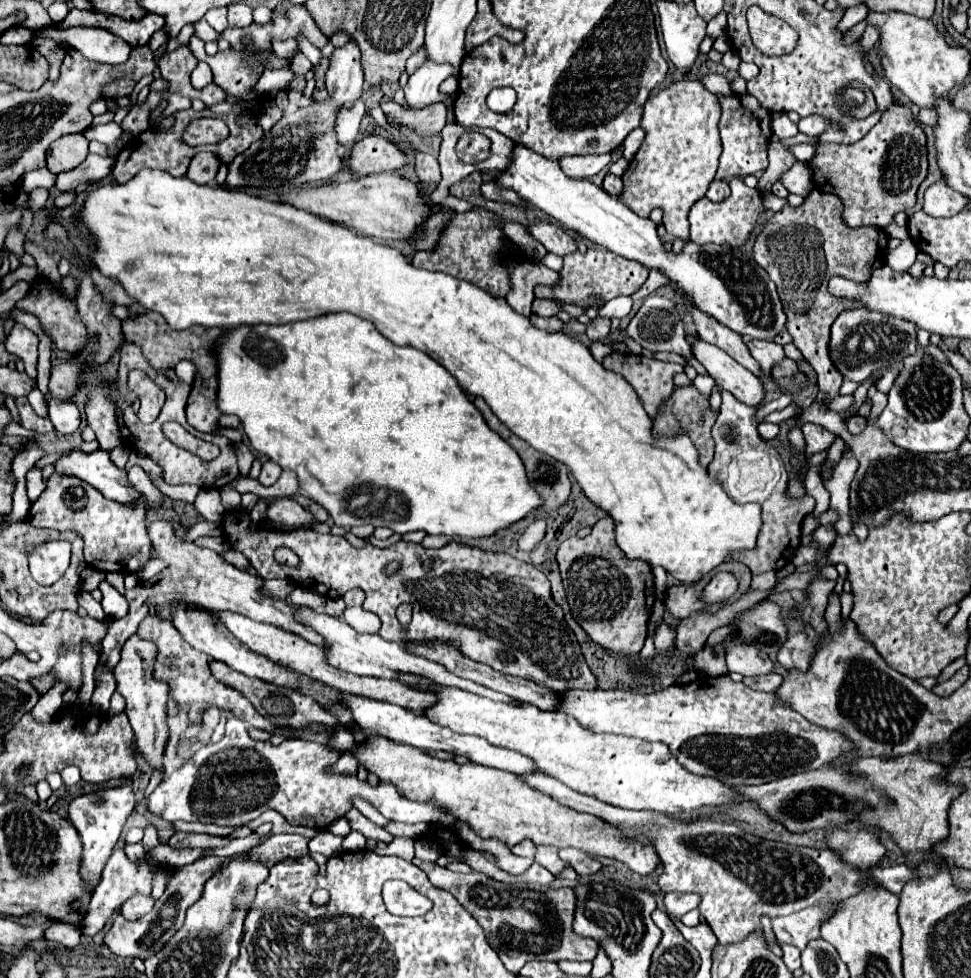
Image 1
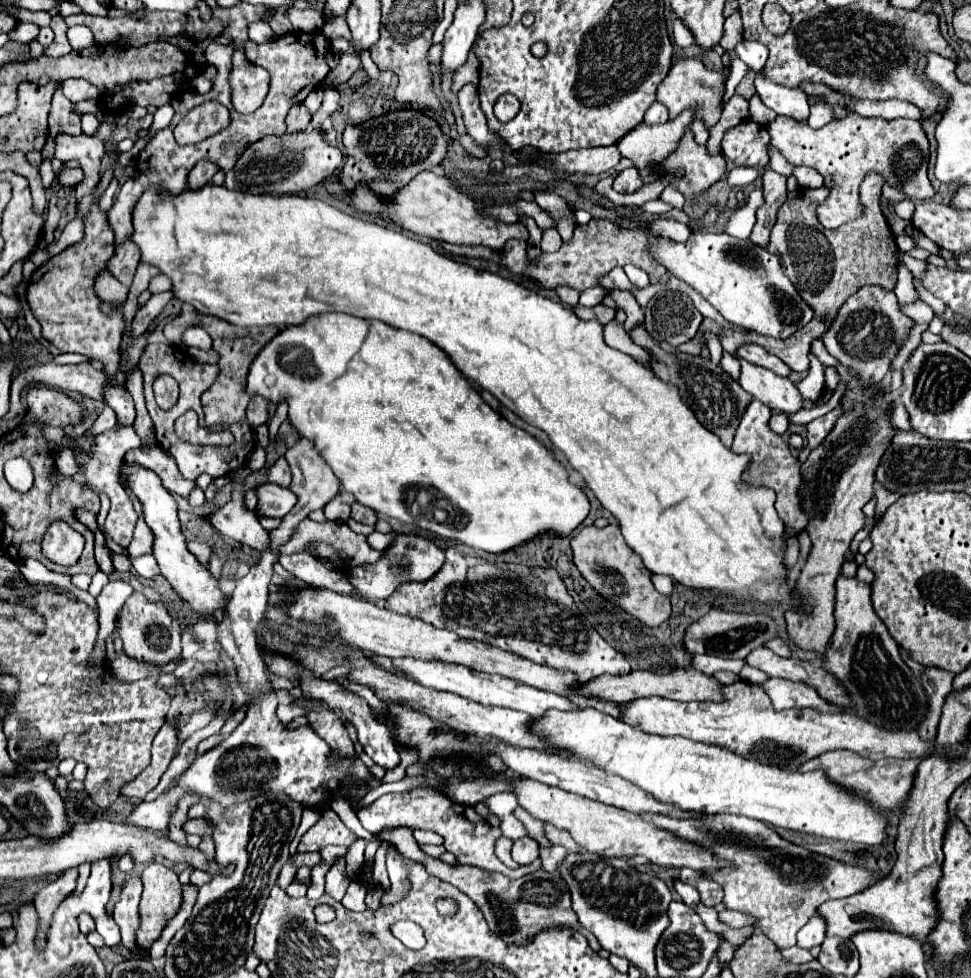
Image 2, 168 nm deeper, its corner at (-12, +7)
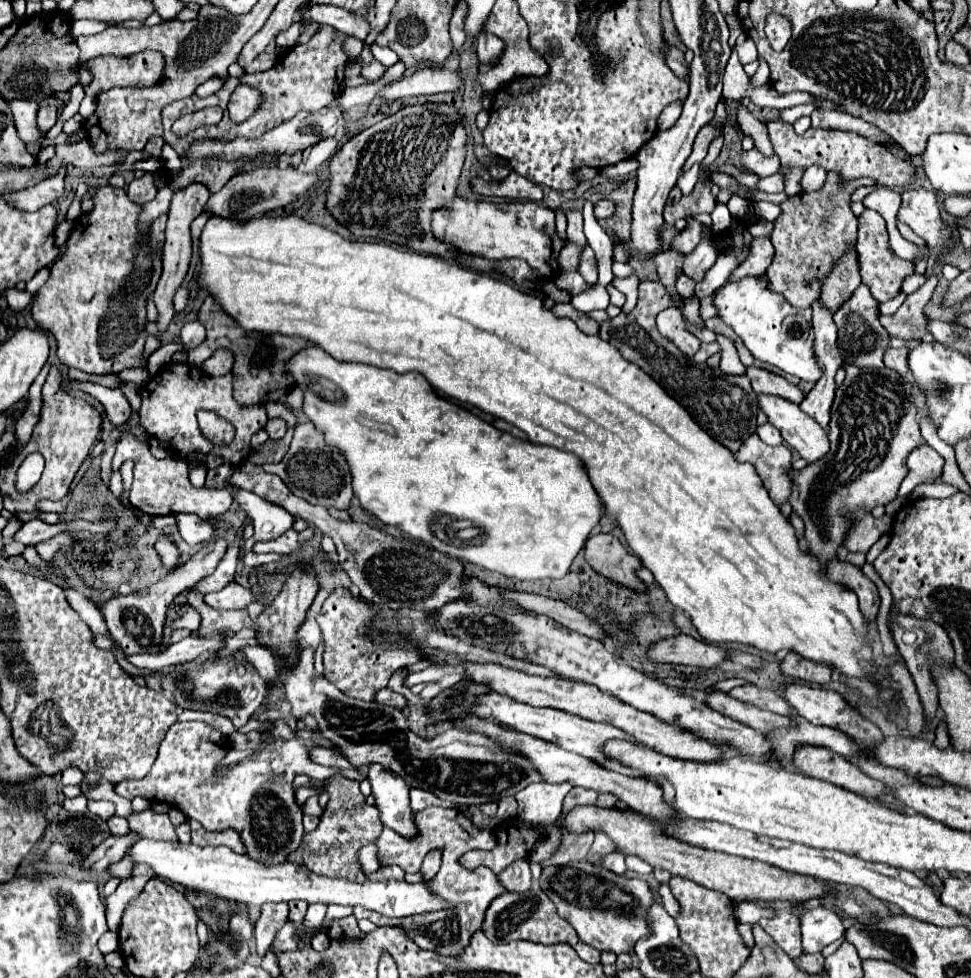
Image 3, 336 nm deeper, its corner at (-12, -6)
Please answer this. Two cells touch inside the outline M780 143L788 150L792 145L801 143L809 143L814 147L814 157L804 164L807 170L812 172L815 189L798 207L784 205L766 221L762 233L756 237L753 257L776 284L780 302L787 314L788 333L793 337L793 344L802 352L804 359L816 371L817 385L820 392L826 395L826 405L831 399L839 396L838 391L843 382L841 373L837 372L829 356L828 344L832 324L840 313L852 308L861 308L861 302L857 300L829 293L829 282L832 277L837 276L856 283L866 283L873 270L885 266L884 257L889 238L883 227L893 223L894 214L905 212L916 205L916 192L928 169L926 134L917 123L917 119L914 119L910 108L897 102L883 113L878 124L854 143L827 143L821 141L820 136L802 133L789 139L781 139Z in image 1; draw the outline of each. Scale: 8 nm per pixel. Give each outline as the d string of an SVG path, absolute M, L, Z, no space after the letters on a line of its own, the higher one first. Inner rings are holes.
M899 102L888 108L880 122L854 143L827 143L820 136L802 133L781 139L780 143L788 150L801 143L814 147L814 157L804 163L812 172L814 187L842 200L843 223L851 229L870 225L886 227L893 223L894 214L914 207L918 186L928 169L926 134L910 108Z
M819 188L812 190L804 203L798 207L789 204L784 205L780 211L775 212L762 229L762 233L756 237L753 257L762 268L768 272L768 276L776 284L780 302L787 314L787 330L793 337L793 344L802 352L804 359L810 363L817 374L817 385L820 392L825 393L824 404L839 396L839 389L843 382L841 373L837 372L829 356L829 338L832 324L840 313L852 308L861 308L861 302L854 299L838 297L829 293L828 287L832 277L843 277L856 283L866 283L872 276L872 272L885 266L888 236L884 228L877 226L863 226L851 229L843 223L843 203L833 193L824 193Z

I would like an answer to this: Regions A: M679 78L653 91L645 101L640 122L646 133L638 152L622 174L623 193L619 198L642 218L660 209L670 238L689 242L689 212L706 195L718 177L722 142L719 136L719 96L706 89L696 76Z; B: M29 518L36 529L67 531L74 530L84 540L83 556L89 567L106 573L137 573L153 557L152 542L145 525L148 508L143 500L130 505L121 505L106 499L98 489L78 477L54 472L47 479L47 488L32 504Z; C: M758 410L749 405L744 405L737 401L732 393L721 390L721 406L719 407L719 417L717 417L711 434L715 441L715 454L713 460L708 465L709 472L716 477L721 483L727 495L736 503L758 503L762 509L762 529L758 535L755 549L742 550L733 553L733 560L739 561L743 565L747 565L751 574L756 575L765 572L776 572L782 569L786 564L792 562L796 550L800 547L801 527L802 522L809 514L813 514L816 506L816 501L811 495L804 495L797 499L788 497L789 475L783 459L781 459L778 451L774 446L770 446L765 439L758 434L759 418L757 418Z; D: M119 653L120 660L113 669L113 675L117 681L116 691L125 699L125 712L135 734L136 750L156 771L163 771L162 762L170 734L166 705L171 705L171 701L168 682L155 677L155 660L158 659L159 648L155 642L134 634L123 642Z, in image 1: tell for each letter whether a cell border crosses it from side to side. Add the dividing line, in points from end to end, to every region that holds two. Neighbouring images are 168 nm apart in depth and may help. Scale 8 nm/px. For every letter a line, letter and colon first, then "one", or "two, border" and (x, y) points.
A: one
B: one
C: one
D: one

